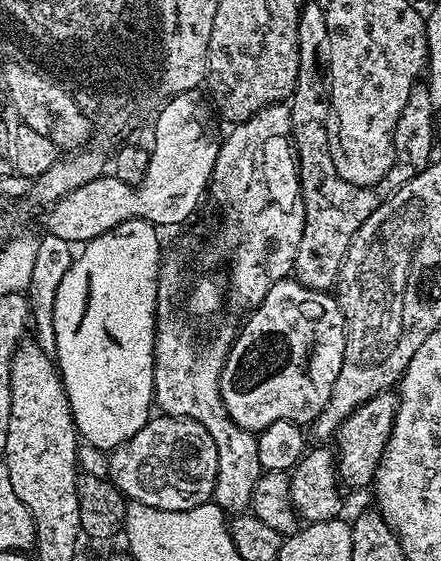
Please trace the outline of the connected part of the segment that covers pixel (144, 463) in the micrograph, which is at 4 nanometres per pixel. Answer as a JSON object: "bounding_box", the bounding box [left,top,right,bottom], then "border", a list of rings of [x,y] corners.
{"bounding_box":[108,416,219,512],"border":[[[153,416],[111,455],[108,472],[111,482],[133,502],[180,512],[211,500],[219,471],[218,449],[208,429],[199,422]]]}

